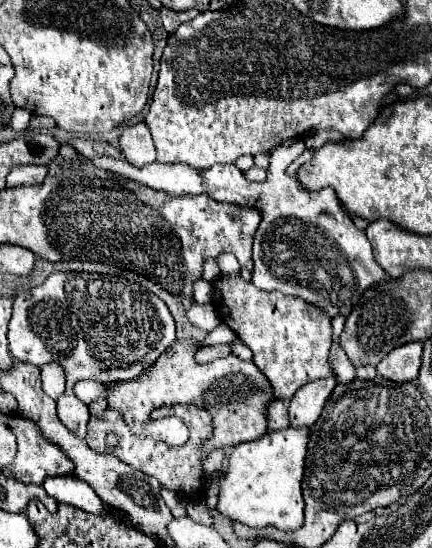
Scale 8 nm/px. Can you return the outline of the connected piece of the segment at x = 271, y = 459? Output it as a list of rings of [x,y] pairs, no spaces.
[[[284,428],[284,430],[274,430],[264,434],[258,440],[238,444],[232,454],[230,454],[230,466],[228,472],[222,480],[220,486],[220,500],[218,500],[218,512],[224,518],[238,520],[246,526],[276,526],[282,530],[296,530],[304,522],[304,500],[302,500],[302,474],[304,474],[304,458],[306,458],[306,448],[308,448],[308,438],[310,438],[310,428]]]

